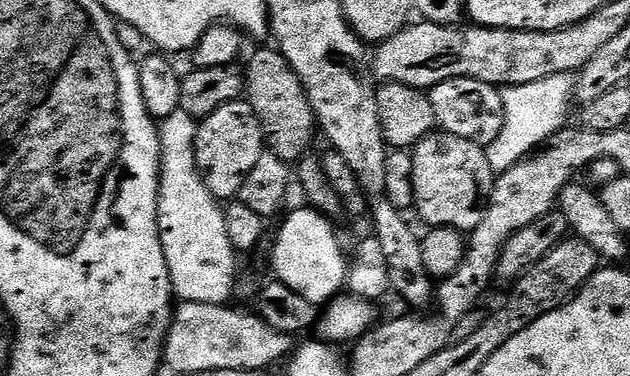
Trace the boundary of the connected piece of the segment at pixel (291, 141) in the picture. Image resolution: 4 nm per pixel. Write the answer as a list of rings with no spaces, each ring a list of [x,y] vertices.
[[[279,49],[260,50],[246,65],[246,100],[254,108],[254,112],[260,121],[260,127],[264,130],[264,140],[267,149],[271,153],[277,154],[282,161],[289,164],[299,163],[300,159],[309,153],[308,150],[315,140],[316,134],[318,138],[318,123],[316,114],[312,110],[310,100],[306,96],[303,84],[298,80],[298,76],[294,72],[294,68],[290,68],[290,64],[280,53]]]

